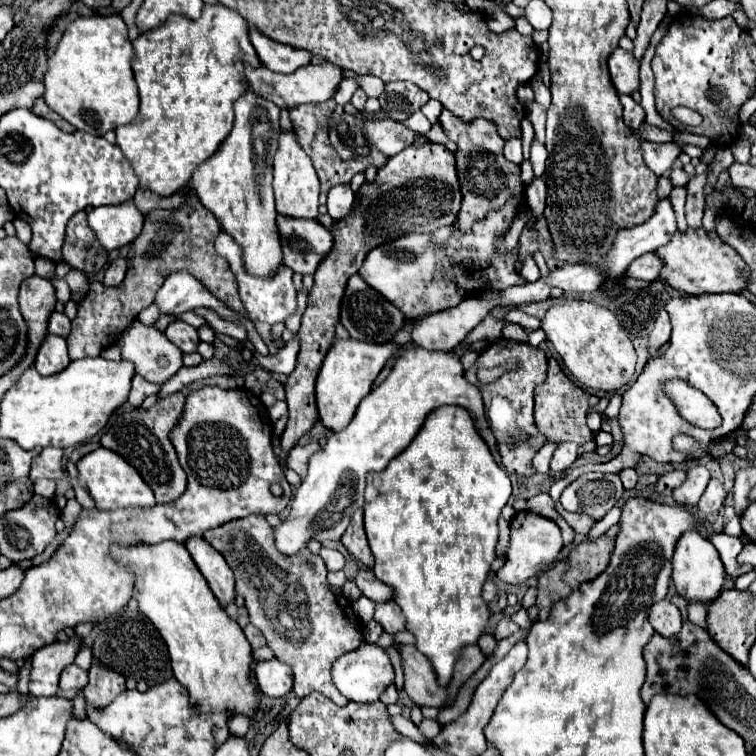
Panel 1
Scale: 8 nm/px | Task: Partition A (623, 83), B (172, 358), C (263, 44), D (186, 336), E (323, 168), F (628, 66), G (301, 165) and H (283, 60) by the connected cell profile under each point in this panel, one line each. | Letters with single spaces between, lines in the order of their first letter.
A F
B
C H
D
E
G

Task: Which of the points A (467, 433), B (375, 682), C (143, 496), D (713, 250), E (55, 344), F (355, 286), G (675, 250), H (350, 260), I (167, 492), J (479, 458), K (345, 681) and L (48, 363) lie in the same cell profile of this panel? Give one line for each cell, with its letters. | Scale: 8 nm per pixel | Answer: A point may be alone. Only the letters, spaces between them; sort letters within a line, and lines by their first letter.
A J
B K
C
D G
E L
F
H
I

